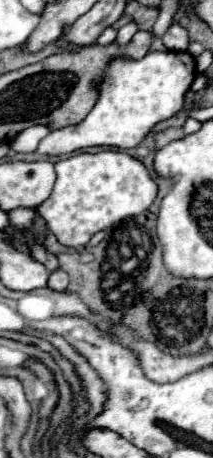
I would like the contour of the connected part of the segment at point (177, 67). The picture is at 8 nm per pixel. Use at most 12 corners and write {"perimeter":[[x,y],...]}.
{"perimeter":[[185,51],[115,59],[79,125],[35,153],[137,147],[179,113],[195,75]]}

